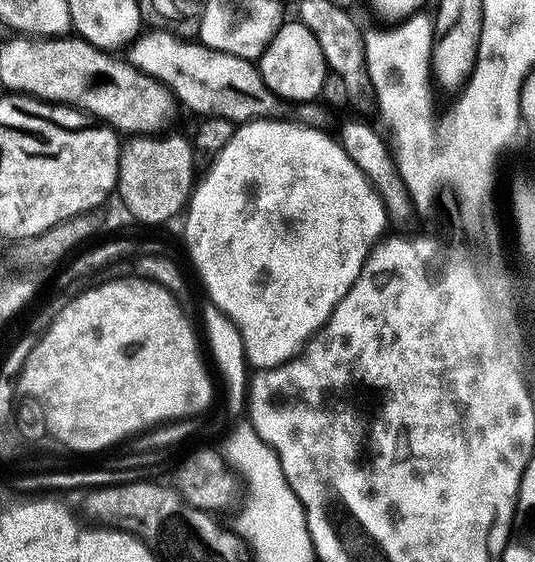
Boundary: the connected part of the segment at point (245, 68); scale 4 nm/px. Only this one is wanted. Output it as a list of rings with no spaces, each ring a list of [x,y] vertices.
[[[149,30],[149,33],[138,35],[128,45],[127,59],[140,72],[165,85],[184,107],[186,104],[191,111],[198,112],[198,117],[248,122],[286,115],[286,101],[275,95],[267,82],[263,82],[260,67],[254,61],[244,60],[230,52],[211,50],[200,42],[188,44],[167,31]]]

